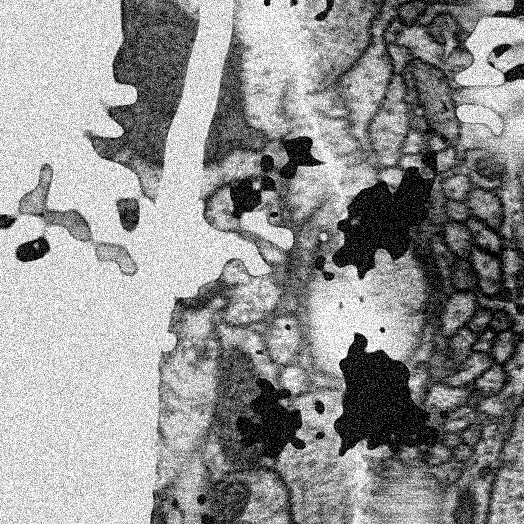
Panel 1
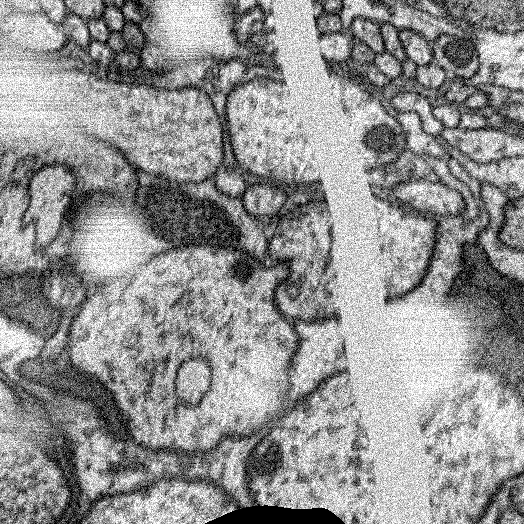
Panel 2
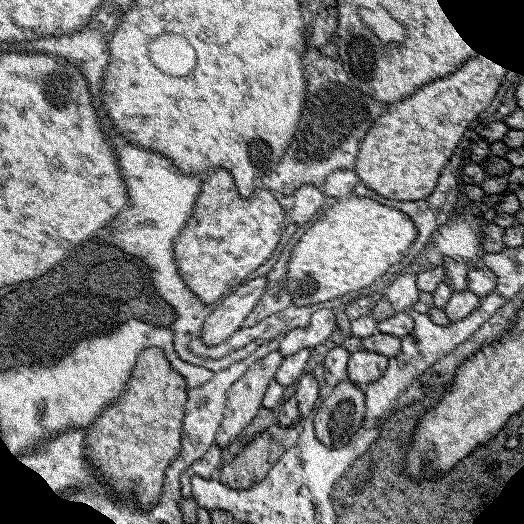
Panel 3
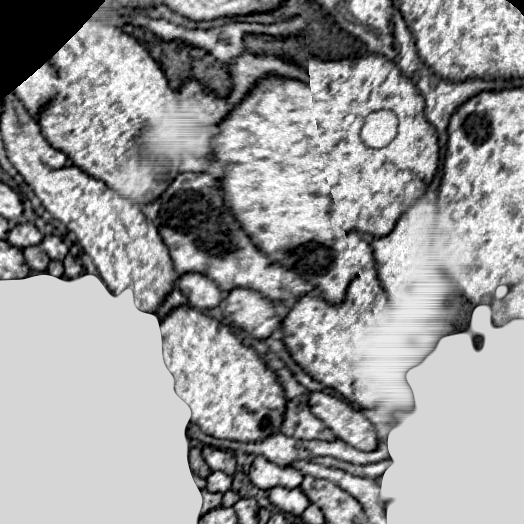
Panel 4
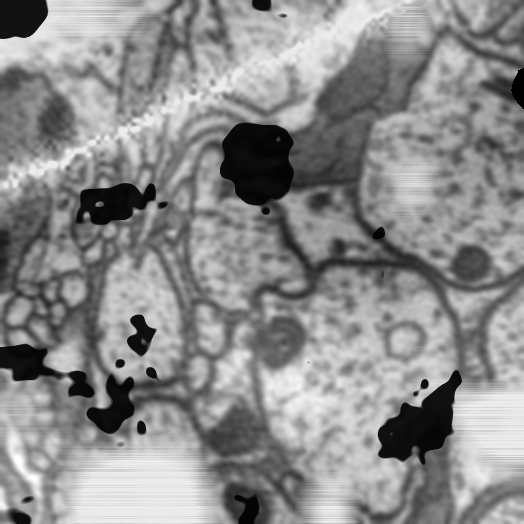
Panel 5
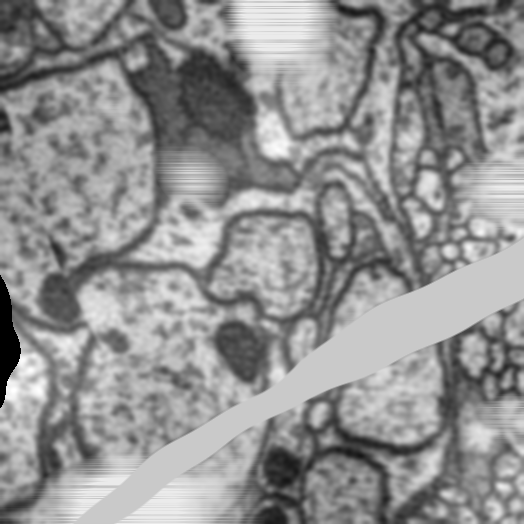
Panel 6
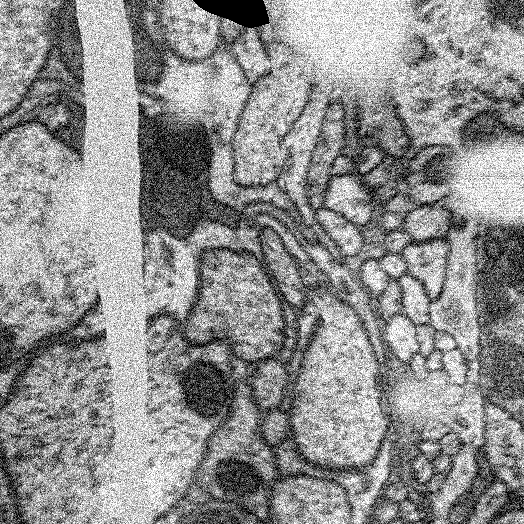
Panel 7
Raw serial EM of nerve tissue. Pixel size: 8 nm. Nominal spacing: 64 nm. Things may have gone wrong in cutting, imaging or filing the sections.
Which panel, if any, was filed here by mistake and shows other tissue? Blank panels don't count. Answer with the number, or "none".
none

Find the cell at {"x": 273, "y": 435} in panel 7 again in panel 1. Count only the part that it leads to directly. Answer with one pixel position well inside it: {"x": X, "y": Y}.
{"x": 295, "y": 380}

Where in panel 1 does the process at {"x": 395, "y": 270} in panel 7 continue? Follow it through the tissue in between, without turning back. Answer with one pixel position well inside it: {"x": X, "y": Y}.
{"x": 460, "y": 244}

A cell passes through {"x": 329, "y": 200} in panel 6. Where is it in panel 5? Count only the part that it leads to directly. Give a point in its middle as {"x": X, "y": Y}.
{"x": 210, "y": 171}

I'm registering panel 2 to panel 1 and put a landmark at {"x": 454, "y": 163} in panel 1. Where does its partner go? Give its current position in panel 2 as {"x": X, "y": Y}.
{"x": 459, "y": 85}

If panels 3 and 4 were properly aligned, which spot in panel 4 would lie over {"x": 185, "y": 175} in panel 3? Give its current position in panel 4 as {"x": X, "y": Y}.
{"x": 391, "y": 238}

